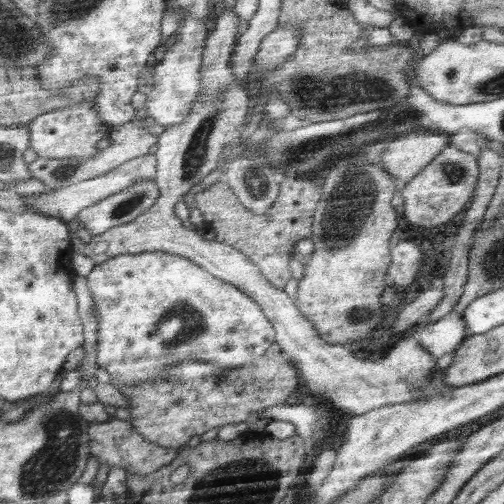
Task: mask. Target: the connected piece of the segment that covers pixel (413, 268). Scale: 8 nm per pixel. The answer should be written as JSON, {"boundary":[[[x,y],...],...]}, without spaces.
{"boundary":[[[402,240],[392,248],[392,264],[388,274],[394,286],[403,290],[411,286],[423,266],[424,252],[410,240]]]}

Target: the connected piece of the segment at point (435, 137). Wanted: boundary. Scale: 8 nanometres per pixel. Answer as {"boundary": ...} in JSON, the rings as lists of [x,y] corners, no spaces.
{"boundary":[[[414,129],[390,142],[381,155],[379,166],[391,176],[397,176],[404,186],[450,146],[451,138],[432,129]]]}

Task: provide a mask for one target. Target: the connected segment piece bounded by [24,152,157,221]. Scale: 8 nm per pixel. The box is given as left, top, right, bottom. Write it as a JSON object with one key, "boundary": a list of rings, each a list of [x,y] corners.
{"boundary":[[[154,152],[139,158],[128,160],[120,166],[102,173],[101,176],[93,180],[78,182],[72,186],[54,188],[50,193],[40,197],[24,197],[26,205],[32,209],[32,212],[40,212],[42,215],[50,215],[56,218],[64,218],[71,221],[83,208],[96,204],[98,200],[104,200],[112,194],[117,194],[130,186],[133,186],[138,180],[154,181],[156,179],[157,159]]]}

